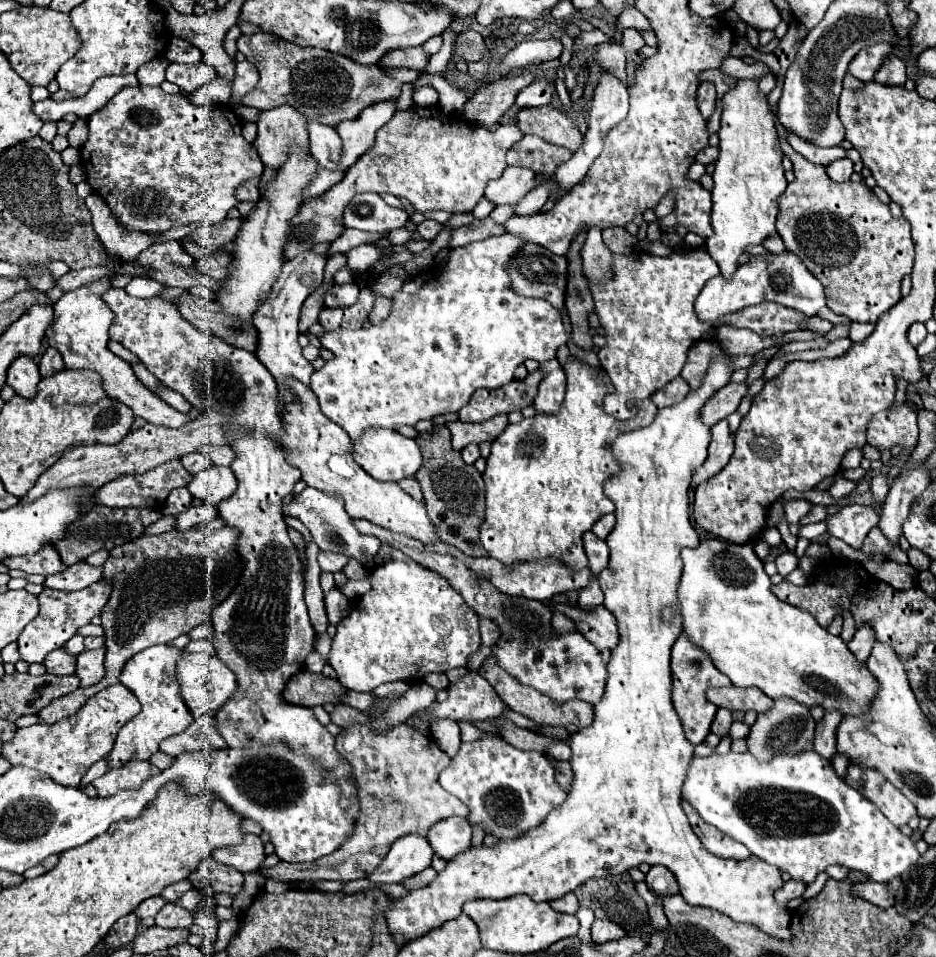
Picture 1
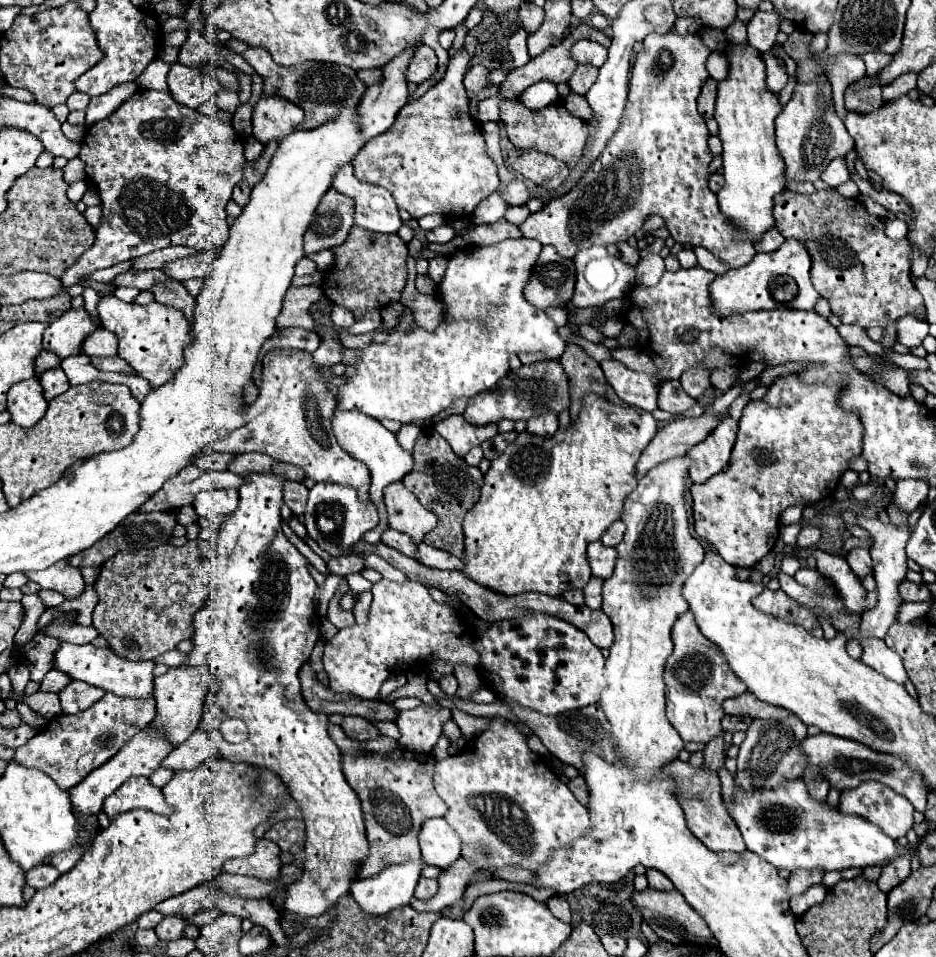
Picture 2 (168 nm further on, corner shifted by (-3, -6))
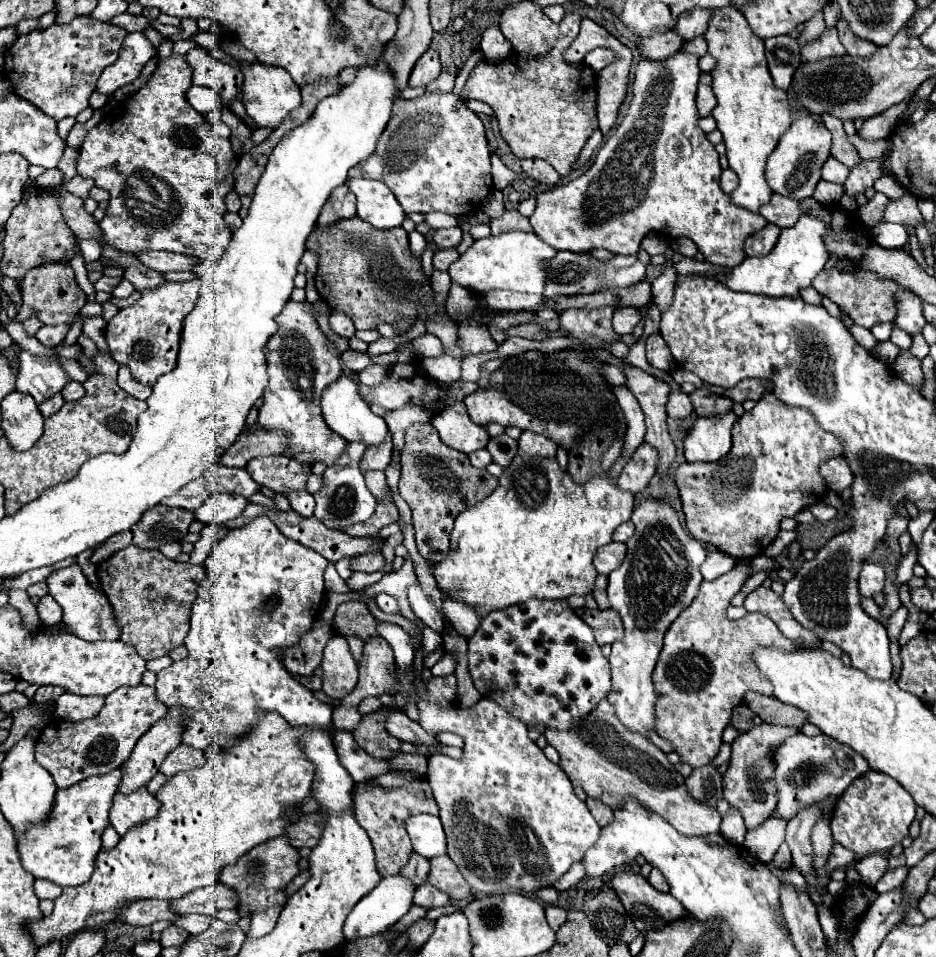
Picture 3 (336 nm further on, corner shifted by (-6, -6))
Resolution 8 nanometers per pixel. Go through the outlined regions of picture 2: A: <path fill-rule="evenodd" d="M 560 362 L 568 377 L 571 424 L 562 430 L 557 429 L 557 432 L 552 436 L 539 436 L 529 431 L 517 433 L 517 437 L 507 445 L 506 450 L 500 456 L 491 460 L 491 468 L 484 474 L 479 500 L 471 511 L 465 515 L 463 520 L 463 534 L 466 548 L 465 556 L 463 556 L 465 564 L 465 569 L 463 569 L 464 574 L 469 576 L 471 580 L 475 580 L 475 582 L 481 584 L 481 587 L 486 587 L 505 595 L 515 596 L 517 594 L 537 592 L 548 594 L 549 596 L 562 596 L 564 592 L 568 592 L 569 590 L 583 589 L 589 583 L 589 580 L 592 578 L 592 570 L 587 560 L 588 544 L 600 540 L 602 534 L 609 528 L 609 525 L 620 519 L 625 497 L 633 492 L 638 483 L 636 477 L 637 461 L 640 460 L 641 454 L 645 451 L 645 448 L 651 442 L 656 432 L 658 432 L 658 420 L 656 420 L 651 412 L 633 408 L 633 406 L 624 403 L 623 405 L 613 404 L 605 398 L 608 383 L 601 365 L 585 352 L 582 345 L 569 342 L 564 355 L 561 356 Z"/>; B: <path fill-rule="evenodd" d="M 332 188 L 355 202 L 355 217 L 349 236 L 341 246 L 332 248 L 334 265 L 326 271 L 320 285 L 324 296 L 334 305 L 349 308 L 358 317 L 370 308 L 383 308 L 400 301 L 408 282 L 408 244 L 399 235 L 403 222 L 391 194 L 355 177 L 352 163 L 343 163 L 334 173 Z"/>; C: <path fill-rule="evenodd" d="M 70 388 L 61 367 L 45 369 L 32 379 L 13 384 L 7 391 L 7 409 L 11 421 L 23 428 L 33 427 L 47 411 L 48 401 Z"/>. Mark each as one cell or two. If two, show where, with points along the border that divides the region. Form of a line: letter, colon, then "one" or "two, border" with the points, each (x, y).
A: two, border (604, 397), (594, 391), (587, 391), (581, 397), (581, 405), (577, 415), (572, 419)
B: two, border (354, 225), (374, 232), (398, 233)
C: two, border (38, 376), (43, 396), (48, 400)

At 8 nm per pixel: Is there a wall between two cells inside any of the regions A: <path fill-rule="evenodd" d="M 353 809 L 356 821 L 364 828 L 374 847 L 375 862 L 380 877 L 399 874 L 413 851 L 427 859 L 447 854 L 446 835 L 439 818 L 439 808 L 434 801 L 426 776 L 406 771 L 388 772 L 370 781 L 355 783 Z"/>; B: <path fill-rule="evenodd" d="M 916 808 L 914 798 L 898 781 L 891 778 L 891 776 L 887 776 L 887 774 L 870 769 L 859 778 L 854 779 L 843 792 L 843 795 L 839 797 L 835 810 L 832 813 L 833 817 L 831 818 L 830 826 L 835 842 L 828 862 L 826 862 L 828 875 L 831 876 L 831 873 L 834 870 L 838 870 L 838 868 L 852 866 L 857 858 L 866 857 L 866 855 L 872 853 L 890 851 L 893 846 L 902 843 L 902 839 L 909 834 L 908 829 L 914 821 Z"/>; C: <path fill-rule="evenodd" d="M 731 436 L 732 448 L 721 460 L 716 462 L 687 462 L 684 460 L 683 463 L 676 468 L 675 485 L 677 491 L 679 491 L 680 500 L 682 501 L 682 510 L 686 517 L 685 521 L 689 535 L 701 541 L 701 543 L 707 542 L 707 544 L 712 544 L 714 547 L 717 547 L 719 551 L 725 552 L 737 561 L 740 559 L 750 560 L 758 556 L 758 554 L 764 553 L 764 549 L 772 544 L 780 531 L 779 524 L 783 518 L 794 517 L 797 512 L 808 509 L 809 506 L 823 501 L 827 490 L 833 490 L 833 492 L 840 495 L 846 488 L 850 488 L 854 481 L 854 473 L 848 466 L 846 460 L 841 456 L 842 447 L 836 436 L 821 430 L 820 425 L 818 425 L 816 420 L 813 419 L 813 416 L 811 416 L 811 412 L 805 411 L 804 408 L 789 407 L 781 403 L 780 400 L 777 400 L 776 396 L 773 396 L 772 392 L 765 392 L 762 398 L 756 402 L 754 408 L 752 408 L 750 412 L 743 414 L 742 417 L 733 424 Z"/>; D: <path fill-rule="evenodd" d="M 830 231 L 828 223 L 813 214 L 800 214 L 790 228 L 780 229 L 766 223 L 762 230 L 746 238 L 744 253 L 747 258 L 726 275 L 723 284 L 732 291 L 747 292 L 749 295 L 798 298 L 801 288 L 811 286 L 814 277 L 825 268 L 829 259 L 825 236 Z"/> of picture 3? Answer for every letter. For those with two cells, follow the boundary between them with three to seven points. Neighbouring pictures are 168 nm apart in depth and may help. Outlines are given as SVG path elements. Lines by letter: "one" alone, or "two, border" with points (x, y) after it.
A: two, border (438, 815), (424, 812), (413, 813), (403, 822), (404, 830), (407, 833), (413, 850)
B: two, border (835, 842), (837, 841), (844, 847), (847, 847), (857, 857)
C: two, border (840, 455), (824, 460), (818, 467), (819, 475), (828, 489)
D: two, border (781, 229), (774, 245), (767, 253), (747, 257)

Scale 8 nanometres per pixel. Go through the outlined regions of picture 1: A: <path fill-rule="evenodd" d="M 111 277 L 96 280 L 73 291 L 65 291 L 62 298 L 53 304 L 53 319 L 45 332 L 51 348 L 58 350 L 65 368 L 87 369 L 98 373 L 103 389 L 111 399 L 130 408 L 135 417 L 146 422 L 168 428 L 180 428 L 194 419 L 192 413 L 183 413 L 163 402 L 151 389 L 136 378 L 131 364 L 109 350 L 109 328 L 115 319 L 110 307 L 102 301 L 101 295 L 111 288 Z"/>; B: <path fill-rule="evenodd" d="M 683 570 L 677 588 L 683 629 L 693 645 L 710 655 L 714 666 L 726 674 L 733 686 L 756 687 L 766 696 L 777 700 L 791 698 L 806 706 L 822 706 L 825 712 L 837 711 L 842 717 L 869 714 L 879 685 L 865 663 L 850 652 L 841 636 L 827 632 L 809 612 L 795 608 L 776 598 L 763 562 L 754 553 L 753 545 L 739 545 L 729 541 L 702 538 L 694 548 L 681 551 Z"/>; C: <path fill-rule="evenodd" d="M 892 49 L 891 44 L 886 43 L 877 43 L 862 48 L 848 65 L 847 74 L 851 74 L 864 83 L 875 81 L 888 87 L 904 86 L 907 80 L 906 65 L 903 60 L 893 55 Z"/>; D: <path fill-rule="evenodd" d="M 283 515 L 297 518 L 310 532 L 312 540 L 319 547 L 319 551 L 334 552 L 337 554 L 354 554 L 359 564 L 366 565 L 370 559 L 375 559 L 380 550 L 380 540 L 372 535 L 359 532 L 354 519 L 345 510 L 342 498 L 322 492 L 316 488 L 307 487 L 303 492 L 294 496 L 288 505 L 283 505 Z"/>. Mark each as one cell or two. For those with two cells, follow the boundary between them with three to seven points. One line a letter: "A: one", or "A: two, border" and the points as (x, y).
A: one
B: one
C: two, border (892, 55), (890, 54), (877, 68), (873, 75), (874, 80)
D: one

